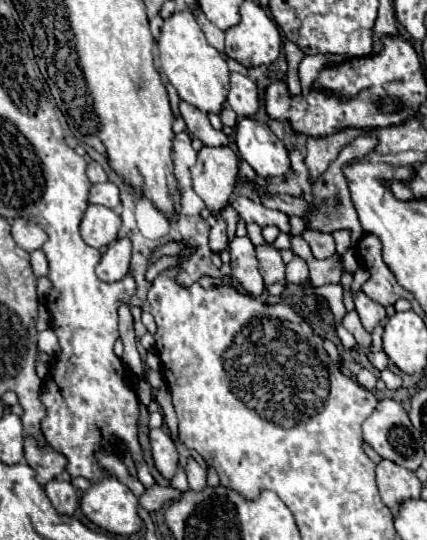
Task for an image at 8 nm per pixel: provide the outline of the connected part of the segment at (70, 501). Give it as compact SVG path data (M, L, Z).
M50 481L44 491L60 515L72 515L78 509L78 495L68 481Z

